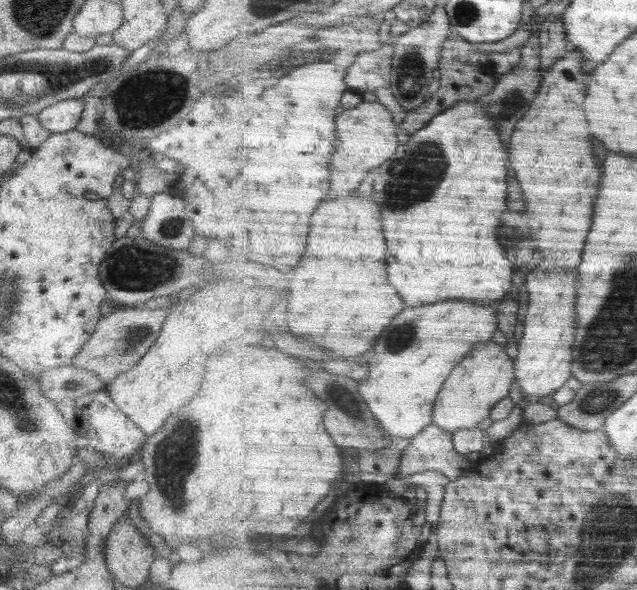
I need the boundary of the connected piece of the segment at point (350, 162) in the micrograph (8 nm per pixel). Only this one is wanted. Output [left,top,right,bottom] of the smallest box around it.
[329,99,402,200]

